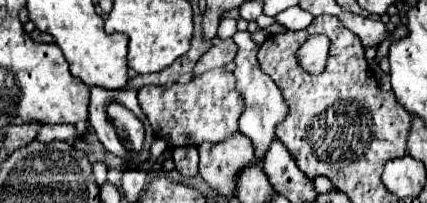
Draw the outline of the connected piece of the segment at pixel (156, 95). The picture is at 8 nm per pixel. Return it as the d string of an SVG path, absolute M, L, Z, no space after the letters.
M225 69L207 71L203 77L189 83L173 83L171 87L141 87L137 91L137 99L157 137L167 139L173 147L199 145L203 141L217 143L239 131L237 119L243 111L243 101L235 89L233 73Z

